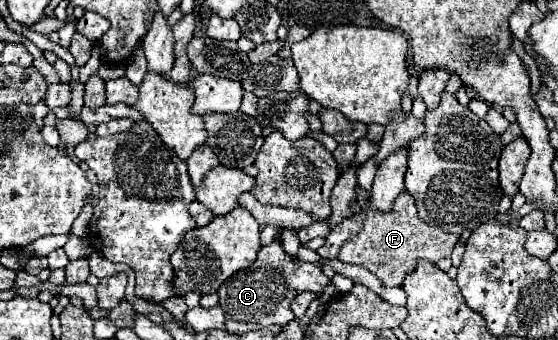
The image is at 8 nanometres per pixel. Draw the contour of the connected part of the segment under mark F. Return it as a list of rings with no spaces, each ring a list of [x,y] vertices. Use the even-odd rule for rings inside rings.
[[[400,192],[390,212],[378,212],[374,208],[366,210],[362,230],[342,244],[338,260],[344,264],[364,266],[374,276],[378,276],[384,286],[402,286],[404,276],[416,266],[418,260],[438,262],[440,258],[450,256],[458,238],[460,236],[454,232],[446,232],[444,228],[424,222],[418,216],[414,198],[408,192]]]

